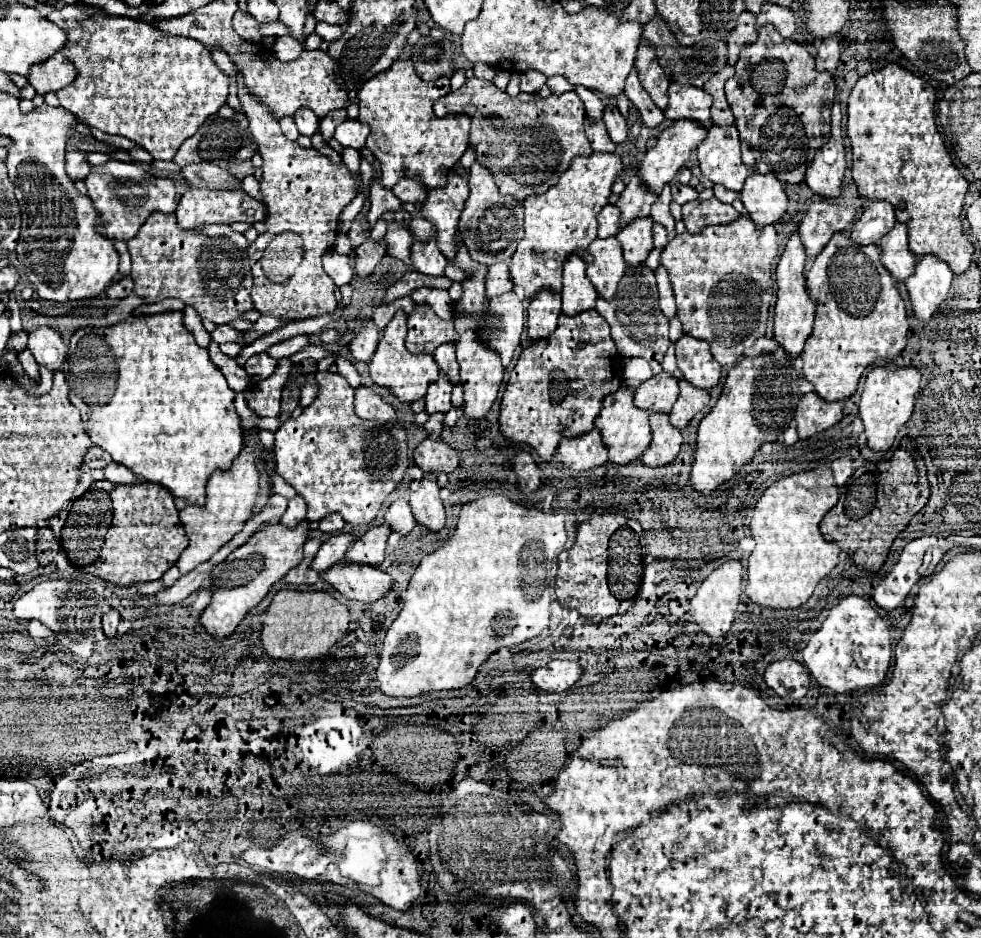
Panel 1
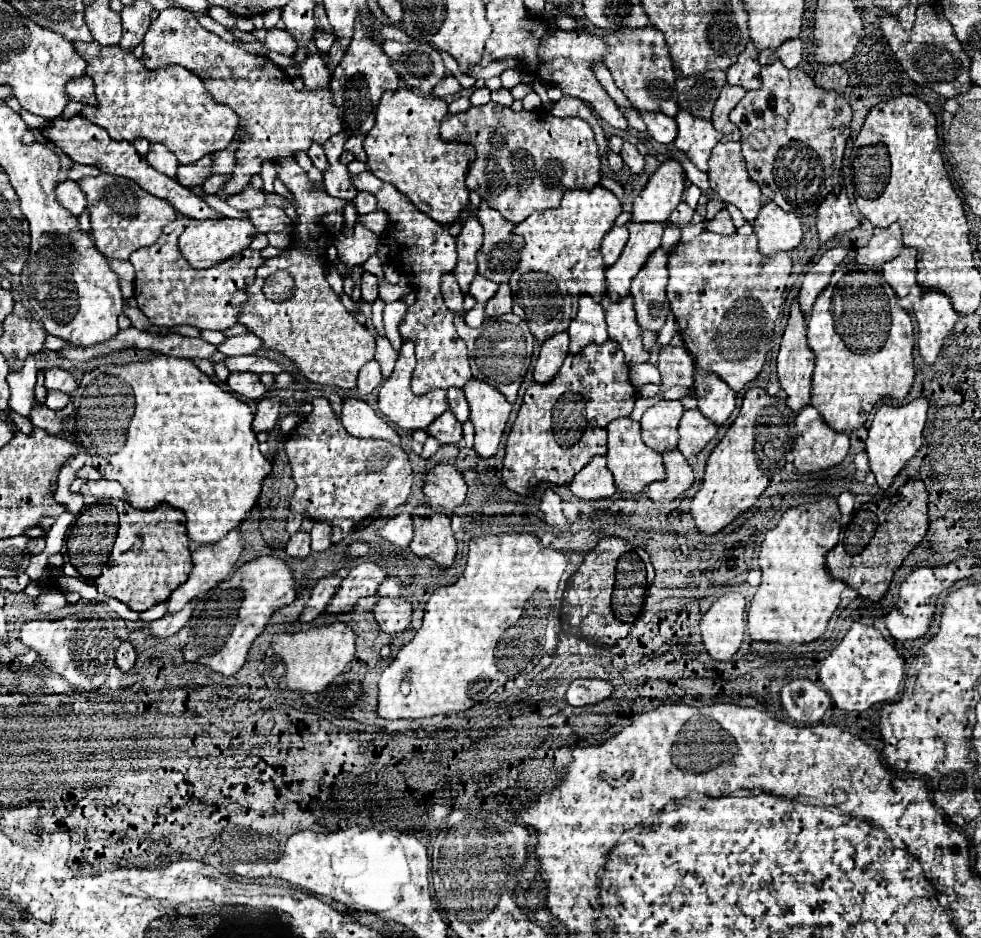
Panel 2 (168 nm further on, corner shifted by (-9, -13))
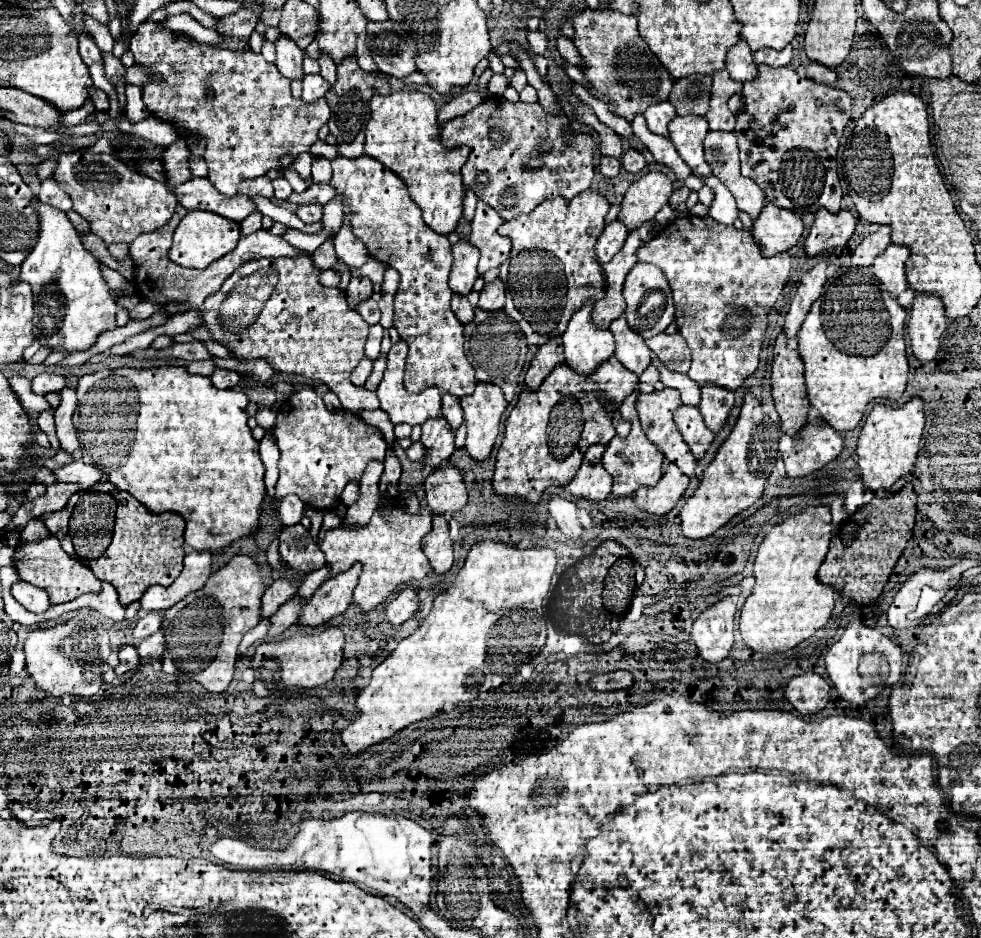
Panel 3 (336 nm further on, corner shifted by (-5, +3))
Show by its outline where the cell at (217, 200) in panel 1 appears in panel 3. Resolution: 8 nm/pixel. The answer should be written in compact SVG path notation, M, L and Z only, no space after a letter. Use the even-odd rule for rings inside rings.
M188 212L180 220L174 232L174 244L168 252L168 258L184 268L202 270L202 268L208 268L208 264L212 264L214 260L234 250L238 240L240 240L240 228L234 220L224 220L224 216L216 216L212 212Z

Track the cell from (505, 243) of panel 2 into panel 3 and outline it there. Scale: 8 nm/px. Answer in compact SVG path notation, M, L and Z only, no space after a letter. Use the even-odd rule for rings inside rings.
M478 200L472 220L470 242L480 250L478 262L480 276L490 268L498 268L510 254L510 240L498 234L500 224L504 224L504 220L498 216L498 212L488 208L482 200Z

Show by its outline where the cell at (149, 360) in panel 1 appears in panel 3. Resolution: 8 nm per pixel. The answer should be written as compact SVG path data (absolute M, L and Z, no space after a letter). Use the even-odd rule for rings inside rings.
M162 366L162 368L154 368L154 370L132 370L132 368L120 368L120 370L98 370L96 374L86 374L78 380L78 408L74 412L74 426L78 432L78 440L80 440L80 450L82 450L82 460L86 464L92 464L96 468L100 468L100 472L104 474L104 478L114 484L118 490L130 492L140 504L144 504L150 512L154 514L162 514L162 512L176 512L184 518L186 522L186 532L184 532L184 540L190 548L194 548L196 552L212 552L212 554L220 554L224 552L224 548L228 548L232 542L250 536L254 532L258 532L260 526L260 518L262 518L262 504L266 498L266 488L264 488L264 464L260 460L258 454L258 442L252 438L250 428L246 424L248 416L246 416L246 404L248 398L244 392L240 390L218 390L212 386L208 376L194 376L188 374L184 368L174 368L174 366Z

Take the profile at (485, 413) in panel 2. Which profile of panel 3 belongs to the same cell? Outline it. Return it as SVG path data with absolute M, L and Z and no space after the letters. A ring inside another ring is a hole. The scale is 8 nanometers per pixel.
M476 384L474 394L464 396L464 400L460 400L460 406L468 430L464 448L474 460L484 462L492 452L500 418L506 410L504 394L492 384Z

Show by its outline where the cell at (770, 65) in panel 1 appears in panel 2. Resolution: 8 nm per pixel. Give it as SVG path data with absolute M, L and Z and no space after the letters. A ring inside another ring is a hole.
M780 60L774 64L762 66L760 72L762 86L756 90L748 90L746 96L736 104L730 112L730 120L742 132L742 154L746 158L746 168L752 180L760 184L764 198L774 200L782 210L796 212L798 216L814 214L818 202L824 200L828 192L840 188L840 168L846 140L850 136L850 120L852 110L850 104L838 92L826 92L820 88L810 74L800 68L788 70Z

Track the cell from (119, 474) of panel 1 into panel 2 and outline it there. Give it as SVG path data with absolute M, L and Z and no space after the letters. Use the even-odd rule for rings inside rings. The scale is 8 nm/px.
M96 480L96 482L86 482L86 486L80 490L80 494L86 498L86 504L100 502L104 498L112 500L126 500L126 492L120 482L116 480Z

